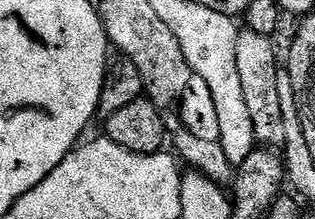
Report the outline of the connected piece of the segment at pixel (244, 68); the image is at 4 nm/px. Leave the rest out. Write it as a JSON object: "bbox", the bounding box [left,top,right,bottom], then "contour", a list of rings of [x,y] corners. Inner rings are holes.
{"bbox":[236,28,286,148],"contour":[[[244,28],[236,36],[236,55],[238,56],[238,76],[242,80],[242,96],[246,100],[246,109],[250,111],[250,124],[252,125],[252,137],[261,147],[264,148],[282,148],[286,144],[286,116],[282,116],[282,99],[278,93],[278,72],[282,69],[281,63],[276,63],[276,45],[277,43],[266,36],[258,36],[258,32]]]}

